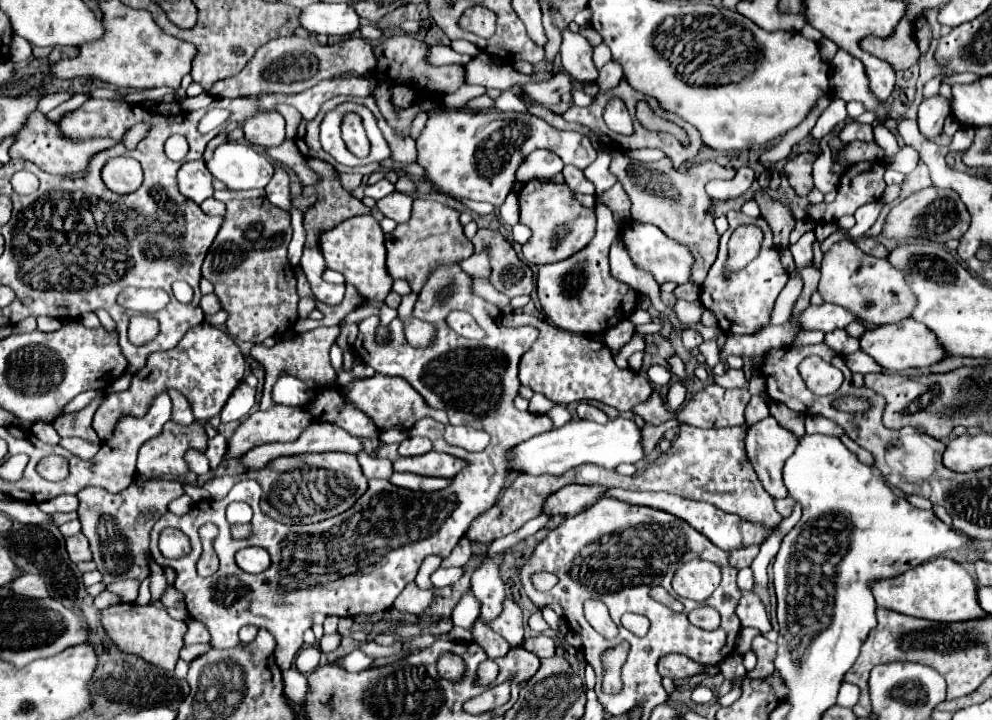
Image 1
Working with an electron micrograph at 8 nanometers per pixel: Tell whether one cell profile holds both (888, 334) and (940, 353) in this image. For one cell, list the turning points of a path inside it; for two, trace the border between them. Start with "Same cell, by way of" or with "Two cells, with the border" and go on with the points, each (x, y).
Same cell, by way of (914, 342)

